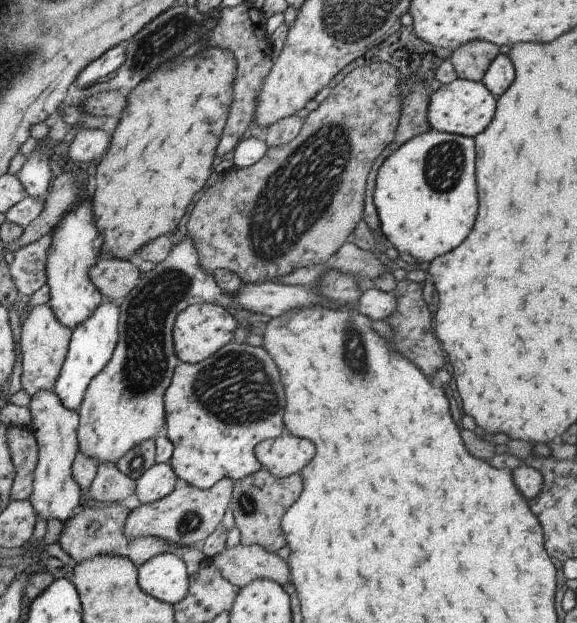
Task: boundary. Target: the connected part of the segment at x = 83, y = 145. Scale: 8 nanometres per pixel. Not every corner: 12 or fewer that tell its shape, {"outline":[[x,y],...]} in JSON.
{"outline":[[80,128],[66,149],[72,163],[99,162],[112,135]]}

